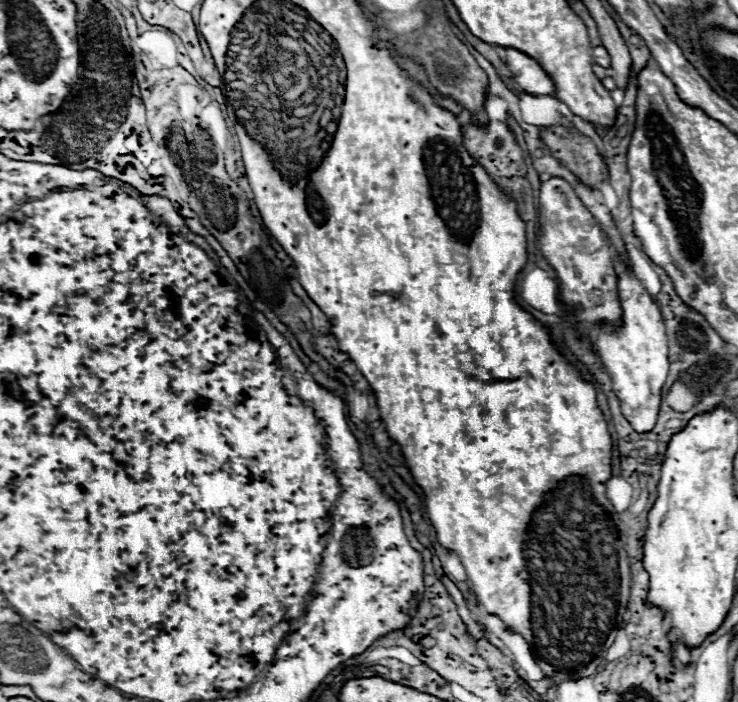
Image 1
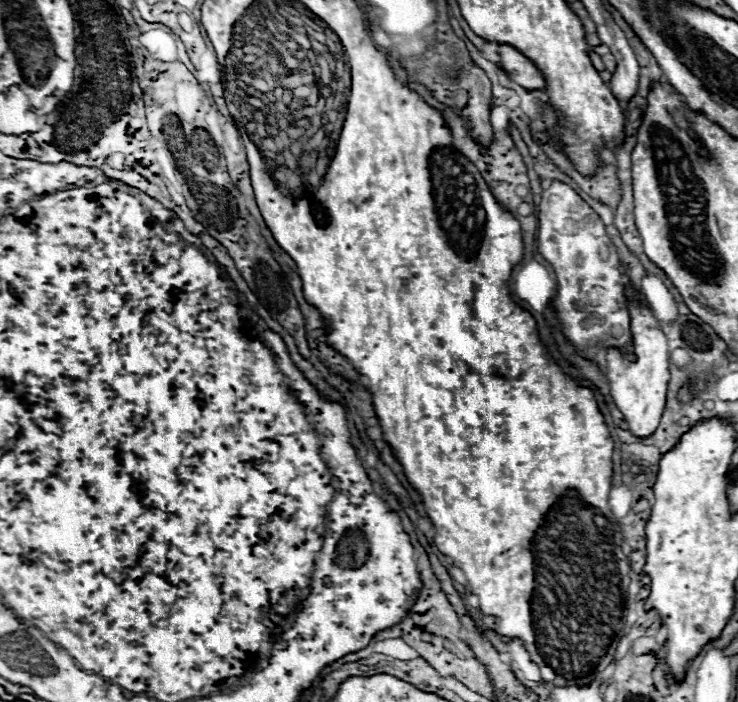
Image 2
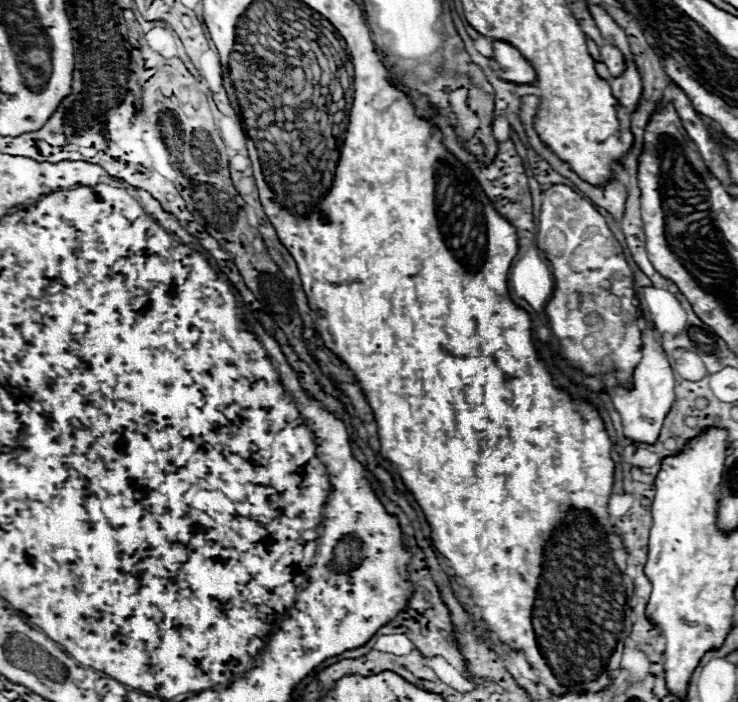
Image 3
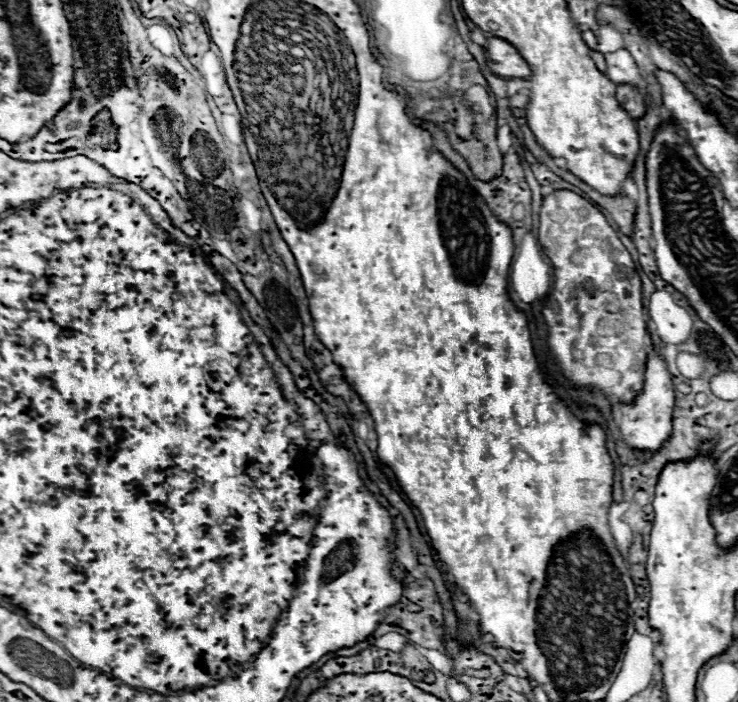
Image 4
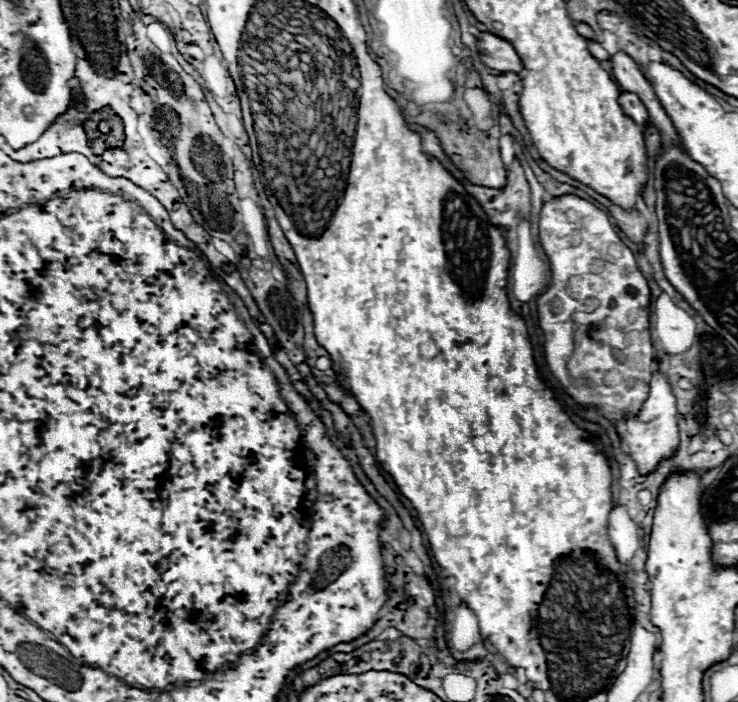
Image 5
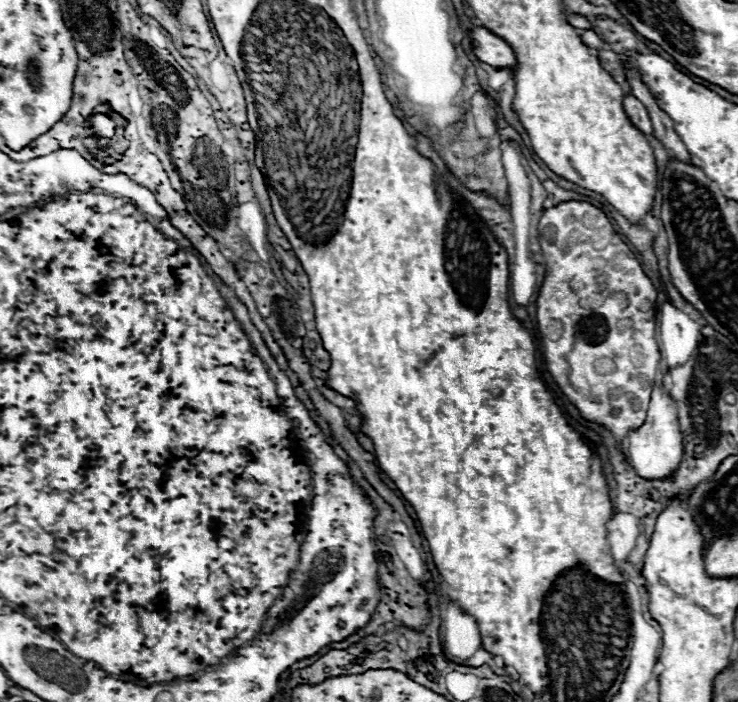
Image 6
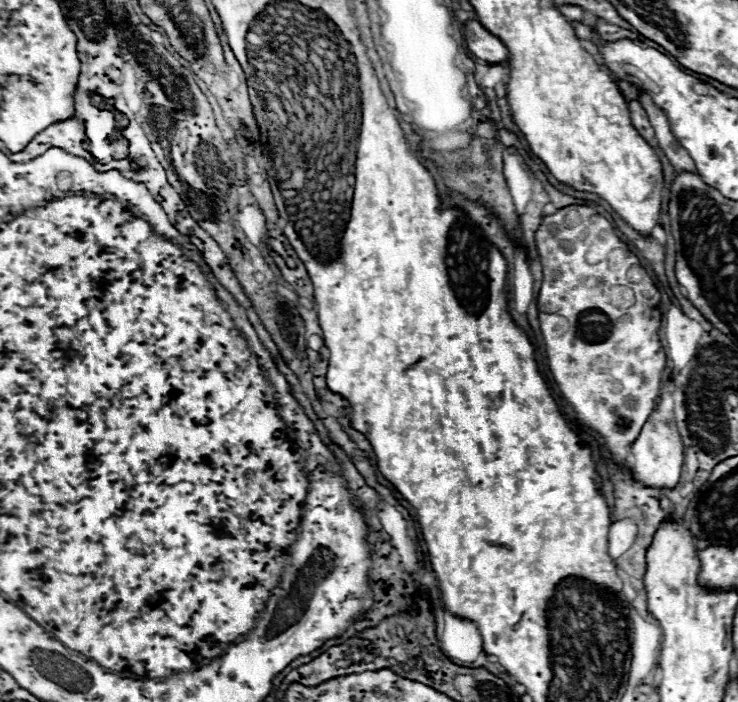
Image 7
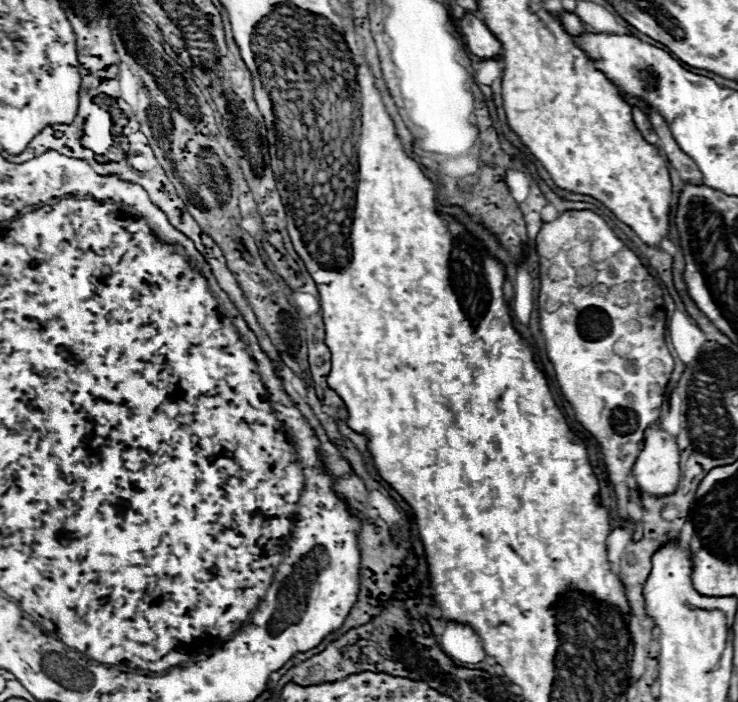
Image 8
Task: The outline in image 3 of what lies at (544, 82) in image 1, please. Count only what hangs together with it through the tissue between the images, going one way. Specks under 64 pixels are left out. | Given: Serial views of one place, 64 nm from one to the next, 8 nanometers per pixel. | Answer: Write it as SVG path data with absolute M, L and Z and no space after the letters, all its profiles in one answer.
M494 40L492 48L494 48L494 62L498 66L496 74L500 78L518 82L518 84L534 84L536 80L534 68L530 66L530 62L526 62L526 58L512 44Z

